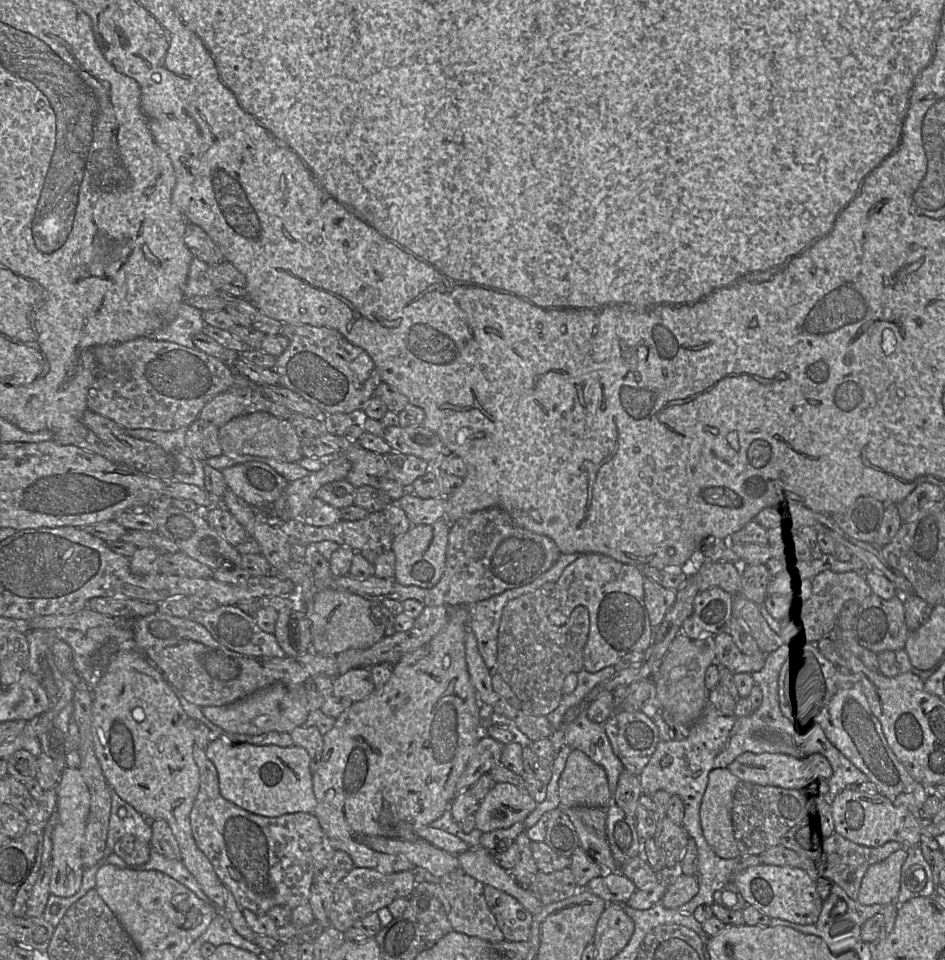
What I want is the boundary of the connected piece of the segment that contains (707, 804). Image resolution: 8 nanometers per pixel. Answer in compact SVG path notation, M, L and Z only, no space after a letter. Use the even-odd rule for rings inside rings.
M728 767L710 770L700 802L699 816L703 835L715 854L723 859L736 858L740 855L731 820L733 794L738 781L739 778Z

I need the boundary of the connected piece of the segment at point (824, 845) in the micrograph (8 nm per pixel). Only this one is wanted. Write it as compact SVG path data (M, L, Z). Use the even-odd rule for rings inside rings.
M833 834L823 838L820 842L811 859L810 871L814 876L826 879L850 903L857 903L860 885L867 870L872 865L882 862L894 852L904 848L903 844L894 841L887 842L878 848L865 847Z

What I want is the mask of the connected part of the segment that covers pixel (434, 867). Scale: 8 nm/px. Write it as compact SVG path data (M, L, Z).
M365 836L358 838L364 845L374 851L404 856L416 867L424 868L438 878L459 868L457 856L445 852L422 839L406 841L382 836Z

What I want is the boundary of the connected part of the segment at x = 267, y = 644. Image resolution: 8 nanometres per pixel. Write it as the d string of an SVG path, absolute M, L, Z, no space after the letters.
M219 605L215 610L194 610L194 620L202 624L223 646L250 656L286 657L286 653L278 644L274 633L263 631L254 617L242 611L237 605Z

